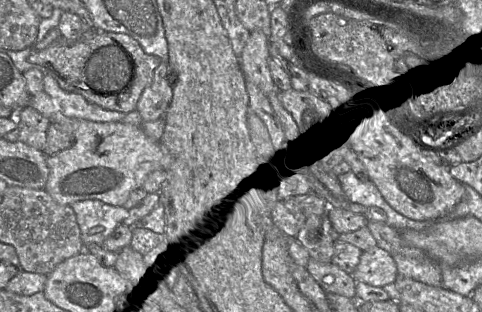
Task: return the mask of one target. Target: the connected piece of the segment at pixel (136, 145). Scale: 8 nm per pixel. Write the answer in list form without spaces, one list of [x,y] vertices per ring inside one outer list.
[[[45,92],[31,96],[29,105],[40,114],[70,128],[75,143],[55,155],[47,156],[49,176],[45,190],[60,205],[76,201],[100,200],[123,206],[135,189],[142,188],[147,176],[158,169],[171,165],[171,157],[160,142],[151,140],[141,127],[123,122],[93,122],[64,116]]]

